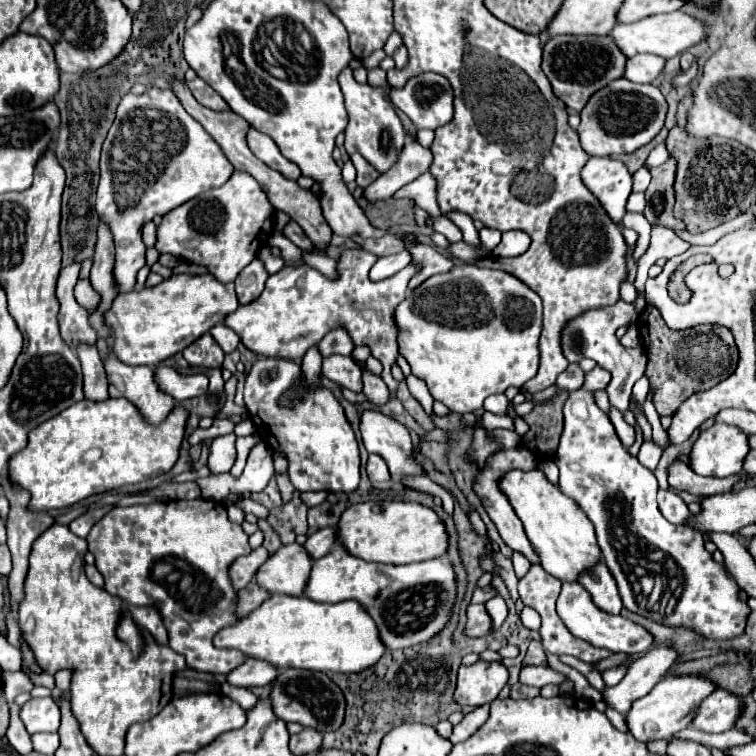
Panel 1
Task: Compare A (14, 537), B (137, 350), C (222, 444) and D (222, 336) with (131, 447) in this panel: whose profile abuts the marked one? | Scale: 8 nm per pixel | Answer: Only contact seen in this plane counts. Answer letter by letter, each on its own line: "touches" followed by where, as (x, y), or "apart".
A: touches (28, 500)
B: apart
C: apart
D: apart

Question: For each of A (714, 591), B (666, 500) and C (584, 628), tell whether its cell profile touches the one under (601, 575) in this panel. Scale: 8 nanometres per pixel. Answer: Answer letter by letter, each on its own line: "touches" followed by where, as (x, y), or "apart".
A: touches (615, 582)
B: apart
C: touches (594, 602)

